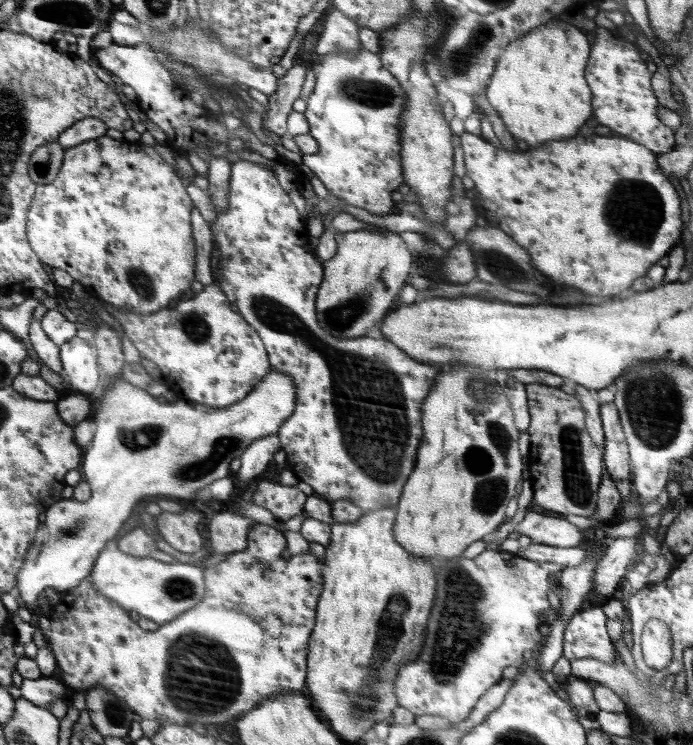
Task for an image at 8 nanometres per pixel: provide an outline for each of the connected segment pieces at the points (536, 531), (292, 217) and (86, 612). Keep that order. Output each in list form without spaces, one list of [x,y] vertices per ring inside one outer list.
[[[526,511],[521,522],[512,524],[514,535],[526,534],[533,542],[556,547],[577,547],[582,540],[581,529],[565,518]]]
[[[238,161],[231,165],[231,177],[229,180],[228,210],[217,210],[216,220],[211,224],[212,232],[215,234],[215,245],[220,252],[220,262],[218,264],[219,277],[214,282],[226,291],[227,298],[239,307],[239,313],[250,323],[255,331],[258,332],[260,339],[266,344],[267,354],[270,356],[271,368],[275,371],[286,373],[292,377],[298,391],[298,404],[295,405],[295,412],[291,417],[283,422],[278,429],[277,435],[281,444],[281,449],[286,452],[288,468],[294,473],[299,482],[310,484],[313,494],[322,500],[352,501],[359,506],[364,513],[371,510],[378,510],[385,506],[397,506],[403,494],[404,482],[408,480],[410,472],[414,470],[416,462],[416,452],[422,440],[422,404],[426,401],[426,396],[431,392],[432,376],[436,380],[438,368],[413,359],[411,355],[400,350],[394,343],[388,342],[379,336],[364,336],[355,339],[336,339],[318,322],[317,317],[317,298],[320,285],[323,284],[323,264],[317,261],[315,255],[309,250],[310,237],[308,236],[307,221],[301,218],[300,212],[292,204],[289,194],[280,186],[278,177],[271,167],[264,166],[262,163],[250,161]]]
[[[257,523],[249,531],[247,536],[247,547],[240,552],[232,553],[223,561],[211,560],[210,566],[206,568],[207,594],[194,608],[180,614],[168,626],[162,626],[160,630],[152,632],[144,630],[140,624],[132,620],[131,610],[122,606],[118,601],[102,594],[96,588],[92,576],[82,581],[75,589],[70,589],[61,594],[61,601],[51,605],[50,618],[52,619],[52,630],[47,632],[47,644],[55,651],[59,659],[61,679],[71,691],[90,692],[96,687],[104,687],[108,691],[120,696],[134,709],[136,714],[144,719],[159,721],[161,724],[176,724],[189,727],[192,723],[198,724],[224,724],[238,720],[240,715],[248,713],[248,710],[256,708],[260,703],[276,694],[288,694],[290,691],[298,692],[305,689],[307,683],[307,646],[312,634],[316,613],[317,602],[322,592],[323,580],[320,578],[323,572],[323,562],[317,559],[309,550],[304,554],[296,554],[284,558],[282,552],[286,550],[286,540],[278,529],[270,528],[270,525]]]

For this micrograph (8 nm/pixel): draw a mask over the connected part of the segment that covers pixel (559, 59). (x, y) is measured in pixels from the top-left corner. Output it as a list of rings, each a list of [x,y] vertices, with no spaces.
[[[552,21],[547,25],[539,26],[539,28],[532,29],[530,32],[524,34],[524,38],[518,38],[516,42],[512,42],[512,46],[507,46],[508,52],[500,54],[499,62],[495,69],[494,76],[488,83],[485,95],[491,102],[491,105],[496,109],[499,117],[503,119],[507,129],[511,131],[514,138],[520,138],[526,140],[526,142],[532,142],[530,146],[534,146],[536,142],[546,142],[546,140],[560,140],[560,138],[572,138],[578,128],[592,116],[592,106],[590,106],[590,100],[592,100],[592,93],[588,83],[585,79],[585,66],[586,61],[589,60],[588,54],[591,54],[590,42],[586,40],[586,36],[580,32],[578,27],[574,28],[574,25],[564,23],[562,21]]]

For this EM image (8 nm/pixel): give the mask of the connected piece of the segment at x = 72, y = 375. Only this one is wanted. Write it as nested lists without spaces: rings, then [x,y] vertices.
[[[74,338],[61,346],[61,357],[65,366],[66,379],[71,384],[70,389],[95,397],[99,393],[104,373],[99,361],[99,351],[93,342],[88,342],[84,338]]]

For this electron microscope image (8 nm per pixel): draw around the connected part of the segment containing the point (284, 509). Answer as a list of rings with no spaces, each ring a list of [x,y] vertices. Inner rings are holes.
[[[266,479],[260,480],[252,499],[256,507],[270,510],[277,519],[283,521],[303,512],[303,506],[307,502],[306,494],[296,485],[286,486]]]

